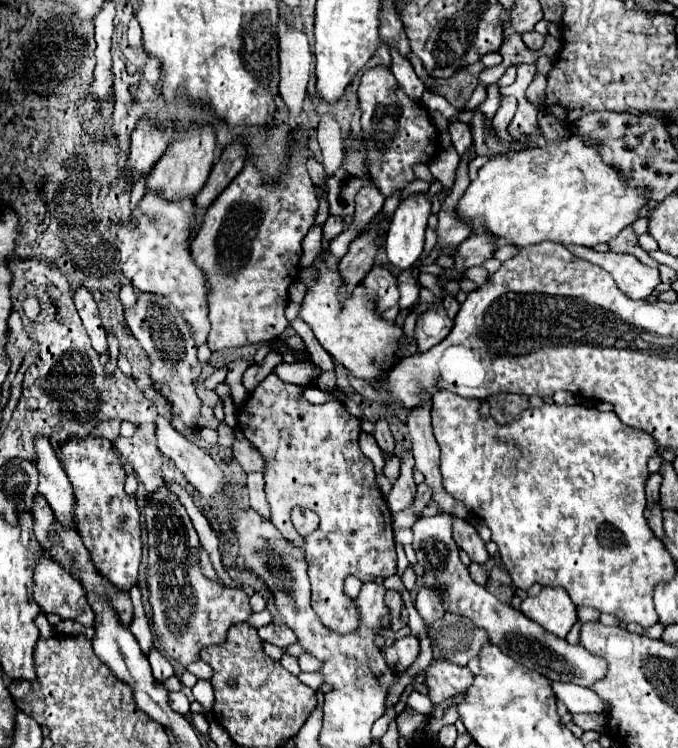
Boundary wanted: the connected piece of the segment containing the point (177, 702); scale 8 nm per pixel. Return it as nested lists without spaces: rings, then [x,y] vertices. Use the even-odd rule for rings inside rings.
[[[172,692],[172,694],[168,694],[168,704],[170,704],[170,708],[172,708],[174,712],[178,712],[178,714],[182,714],[182,716],[186,716],[186,714],[190,712],[190,702],[188,702],[188,698],[186,698],[182,692]]]

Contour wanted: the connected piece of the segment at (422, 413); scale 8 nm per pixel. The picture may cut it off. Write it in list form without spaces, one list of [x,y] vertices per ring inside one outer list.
[[[430,400],[416,406],[408,418],[408,434],[412,440],[412,454],[414,466],[424,474],[425,482],[432,490],[432,500],[438,502],[438,508],[445,512],[455,514],[460,519],[468,517],[469,510],[464,502],[452,498],[443,487],[440,470],[440,450],[434,440],[432,422],[430,422]]]

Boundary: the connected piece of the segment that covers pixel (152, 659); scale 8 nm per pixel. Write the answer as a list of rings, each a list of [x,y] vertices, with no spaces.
[[[156,648],[150,650],[150,654],[148,654],[148,662],[150,662],[150,666],[152,666],[152,674],[154,674],[156,680],[166,680],[166,678],[170,678],[170,676],[174,674],[172,664],[170,664],[170,662],[168,662]]]

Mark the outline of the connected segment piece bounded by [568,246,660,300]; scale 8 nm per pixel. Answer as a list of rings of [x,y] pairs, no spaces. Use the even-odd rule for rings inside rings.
[[[568,246],[568,250],[592,264],[602,266],[606,272],[612,274],[616,284],[634,300],[646,298],[648,290],[654,290],[660,284],[658,268],[650,268],[642,264],[632,254],[616,254],[616,252],[596,252],[584,246]]]

